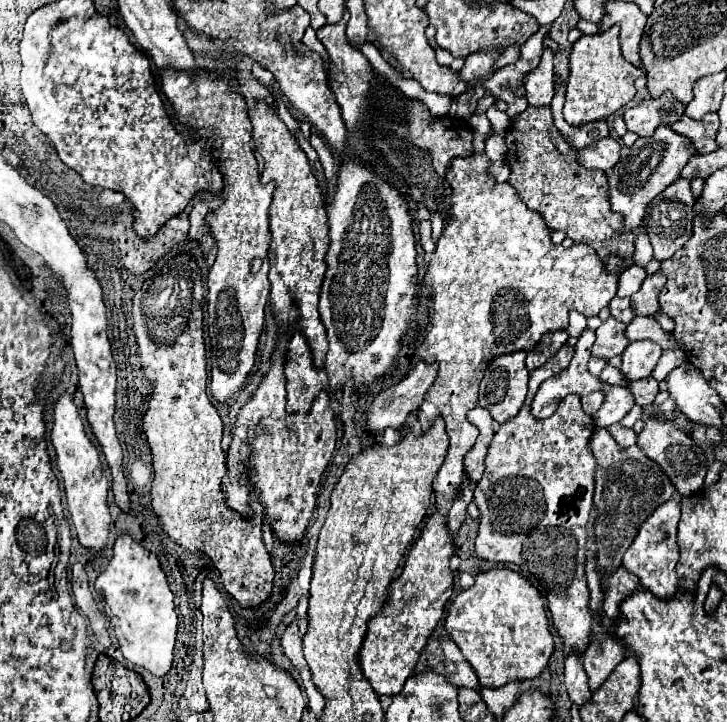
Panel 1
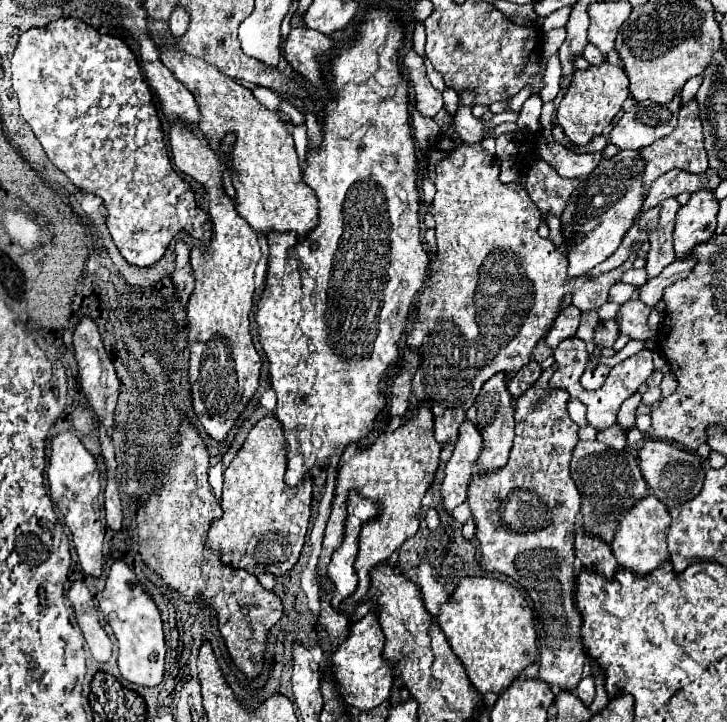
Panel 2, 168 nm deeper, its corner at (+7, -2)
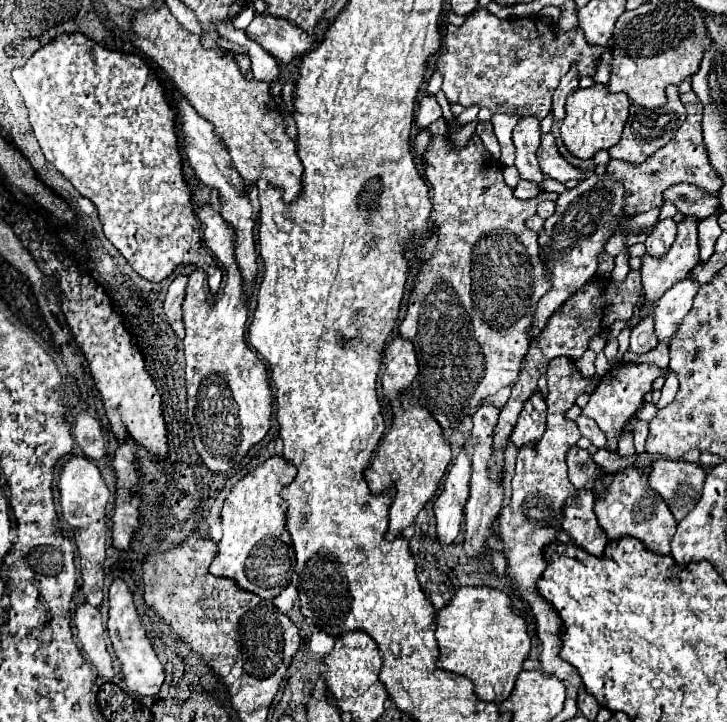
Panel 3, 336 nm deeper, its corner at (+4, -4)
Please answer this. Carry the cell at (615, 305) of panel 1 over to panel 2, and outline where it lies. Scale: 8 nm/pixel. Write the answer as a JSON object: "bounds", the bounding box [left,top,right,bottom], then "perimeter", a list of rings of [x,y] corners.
{"bounds":[619,299,657,339],"perimeter":[[[629,299],[627,303],[621,305],[619,309],[619,331],[631,339],[653,339],[657,333],[649,327],[649,313],[651,309],[643,305],[639,299]]]}

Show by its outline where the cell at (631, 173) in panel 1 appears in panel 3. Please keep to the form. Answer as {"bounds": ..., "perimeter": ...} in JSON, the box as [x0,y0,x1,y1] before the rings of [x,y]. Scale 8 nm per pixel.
{"bounds":[532,173,626,337],"perimeter":[[[592,173],[574,189],[564,189],[562,183],[556,183],[545,174],[544,176],[543,190],[556,192],[560,197],[556,201],[554,215],[546,219],[544,231],[538,235],[542,259],[548,263],[548,269],[552,269],[552,289],[540,299],[536,307],[532,337],[540,333],[548,317],[564,303],[564,299],[570,299],[580,287],[584,287],[588,279],[592,279],[592,275],[596,275],[598,257],[604,251],[606,241],[614,235],[614,231],[620,227],[620,221],[626,217],[624,189],[620,187],[618,179],[612,179],[612,175]]]}

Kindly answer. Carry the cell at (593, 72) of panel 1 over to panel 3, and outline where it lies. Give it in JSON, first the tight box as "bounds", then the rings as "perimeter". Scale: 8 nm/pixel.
{"bounds":[560,83,630,159],"perimeter":[[[600,83],[570,93],[566,99],[566,117],[560,125],[560,135],[566,149],[580,159],[590,159],[598,149],[610,149],[616,145],[628,119],[628,107],[630,99],[624,93],[610,93],[608,87]]]}

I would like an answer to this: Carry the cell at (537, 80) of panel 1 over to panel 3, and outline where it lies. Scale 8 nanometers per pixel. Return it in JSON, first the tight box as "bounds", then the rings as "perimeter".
{"bounds":[512,115,542,183],"perimeter":[[[530,115],[520,119],[512,133],[516,145],[516,169],[520,171],[522,179],[530,179],[534,183],[542,183],[542,171],[536,161],[536,151],[540,147],[540,121]]]}

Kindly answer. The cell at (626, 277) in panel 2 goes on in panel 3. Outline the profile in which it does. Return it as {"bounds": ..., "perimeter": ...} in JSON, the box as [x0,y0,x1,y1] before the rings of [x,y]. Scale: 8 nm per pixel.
{"bounds":[612,253,630,281],"perimeter":[[[620,253],[620,255],[616,257],[616,267],[614,267],[614,271],[612,271],[612,277],[614,277],[616,281],[622,281],[622,279],[628,277],[628,273],[630,273],[628,255],[626,255],[626,253]]]}

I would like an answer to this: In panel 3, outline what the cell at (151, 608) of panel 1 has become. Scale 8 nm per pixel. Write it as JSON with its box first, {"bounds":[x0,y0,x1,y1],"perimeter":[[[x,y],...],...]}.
{"bounds":[108,579,164,695],"perimeter":[[[114,579],[114,583],[110,585],[110,593],[108,593],[108,601],[110,601],[110,619],[108,619],[108,633],[110,633],[110,641],[114,645],[114,651],[118,655],[118,661],[122,665],[122,675],[126,679],[126,685],[140,695],[156,695],[164,683],[164,667],[156,655],[156,651],[152,649],[152,643],[146,635],[146,629],[142,625],[142,619],[134,607],[132,601],[132,593],[128,589],[128,585],[122,579]]]}

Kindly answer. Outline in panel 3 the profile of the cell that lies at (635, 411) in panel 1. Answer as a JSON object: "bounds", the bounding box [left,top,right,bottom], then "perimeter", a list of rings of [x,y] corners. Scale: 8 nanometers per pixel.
{"bounds":[636,401,658,422],"perimeter":[[[644,401],[636,416],[639,420],[650,422],[656,416],[657,412],[658,408],[655,404]]]}

